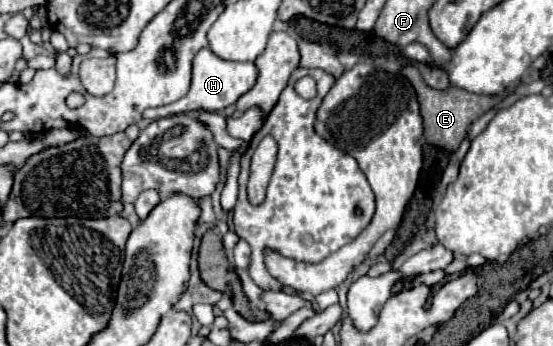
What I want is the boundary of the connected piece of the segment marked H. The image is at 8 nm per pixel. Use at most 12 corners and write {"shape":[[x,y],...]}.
{"shape":[[209,48],[193,58],[189,92],[145,110],[149,120],[189,110],[219,112],[257,80],[253,62],[227,62]]}

